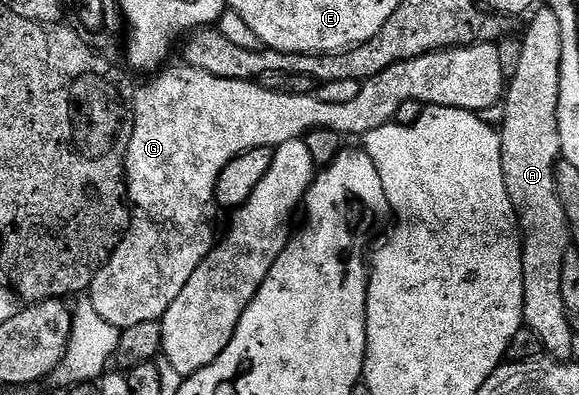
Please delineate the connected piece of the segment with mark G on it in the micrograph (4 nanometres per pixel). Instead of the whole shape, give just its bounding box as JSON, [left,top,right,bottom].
[87,43,507,330]

